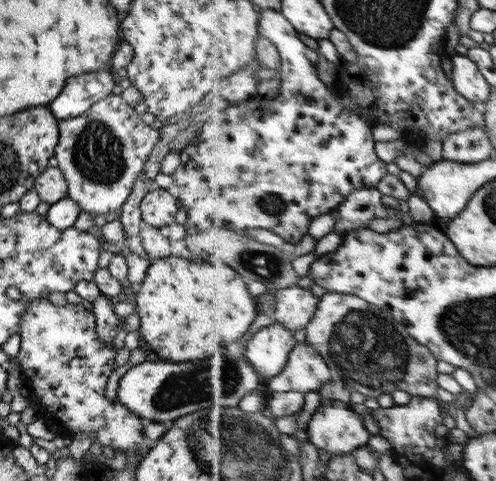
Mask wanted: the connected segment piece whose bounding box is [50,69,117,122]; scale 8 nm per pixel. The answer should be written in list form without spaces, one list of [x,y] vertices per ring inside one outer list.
[[[104,69],[92,74],[80,74],[76,78],[72,76],[60,96],[52,100],[50,110],[58,122],[79,117],[94,103],[110,96],[116,84],[111,73]]]

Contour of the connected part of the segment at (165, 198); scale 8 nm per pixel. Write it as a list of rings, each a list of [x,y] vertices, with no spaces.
[[[152,188],[144,195],[140,203],[141,219],[152,227],[160,229],[169,226],[182,218],[182,210],[178,198],[172,196],[170,191]]]

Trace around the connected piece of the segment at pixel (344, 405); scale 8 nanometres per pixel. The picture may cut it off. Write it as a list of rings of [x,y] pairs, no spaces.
[[[341,400],[323,401],[308,430],[312,442],[332,457],[354,453],[370,444],[373,436],[364,418],[352,410],[352,403]]]

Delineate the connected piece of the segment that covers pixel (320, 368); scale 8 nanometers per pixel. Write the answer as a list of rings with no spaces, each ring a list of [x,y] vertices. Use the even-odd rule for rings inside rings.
[[[310,342],[299,343],[292,351],[288,366],[282,374],[275,376],[269,382],[273,392],[312,392],[332,380],[330,366],[324,355]]]

